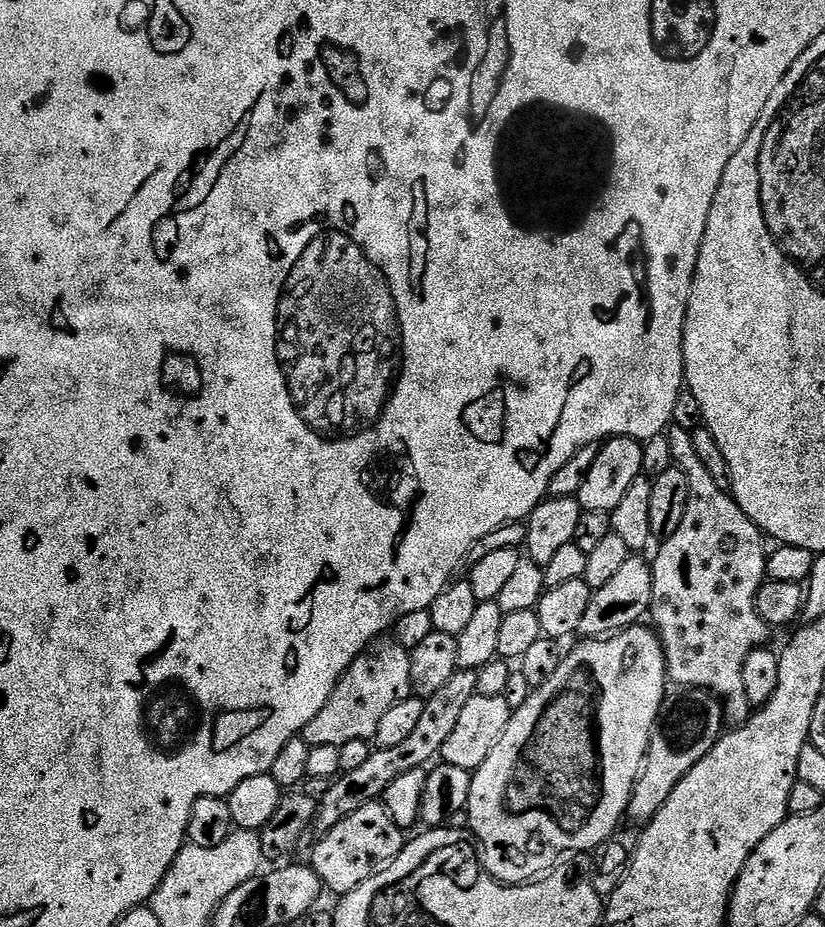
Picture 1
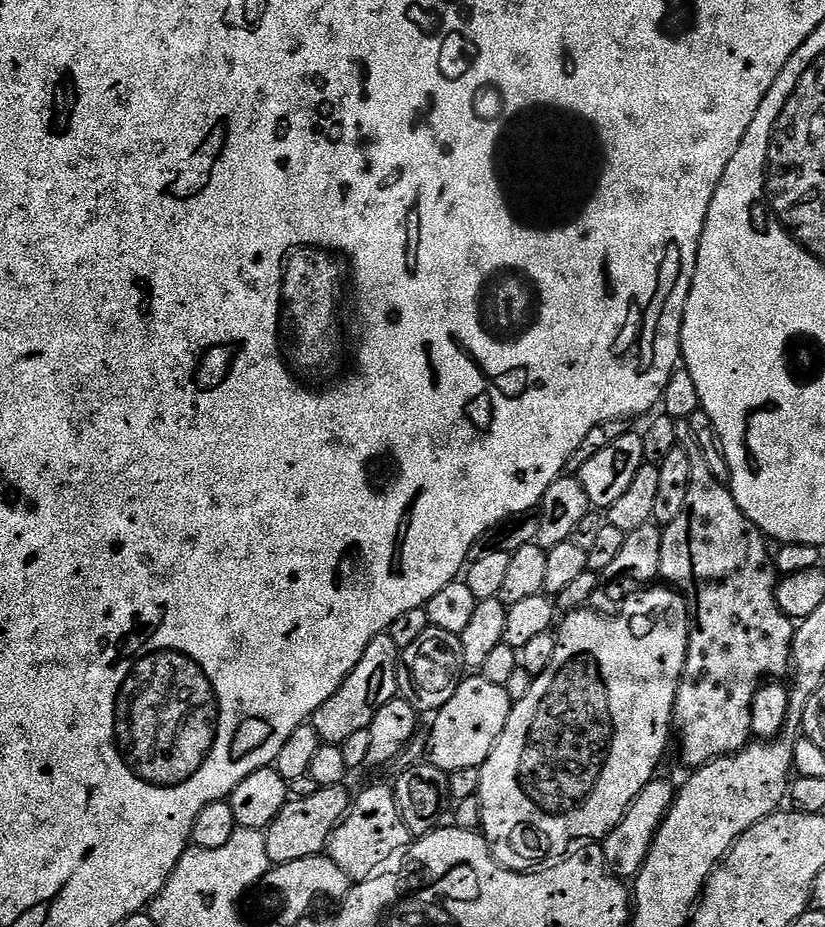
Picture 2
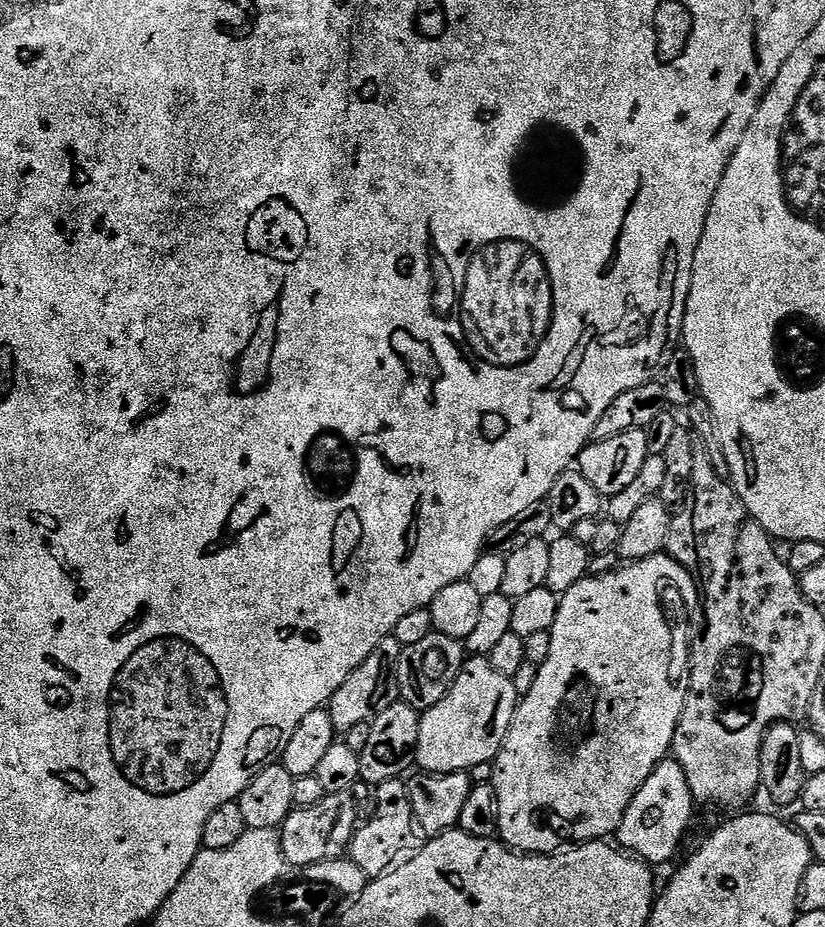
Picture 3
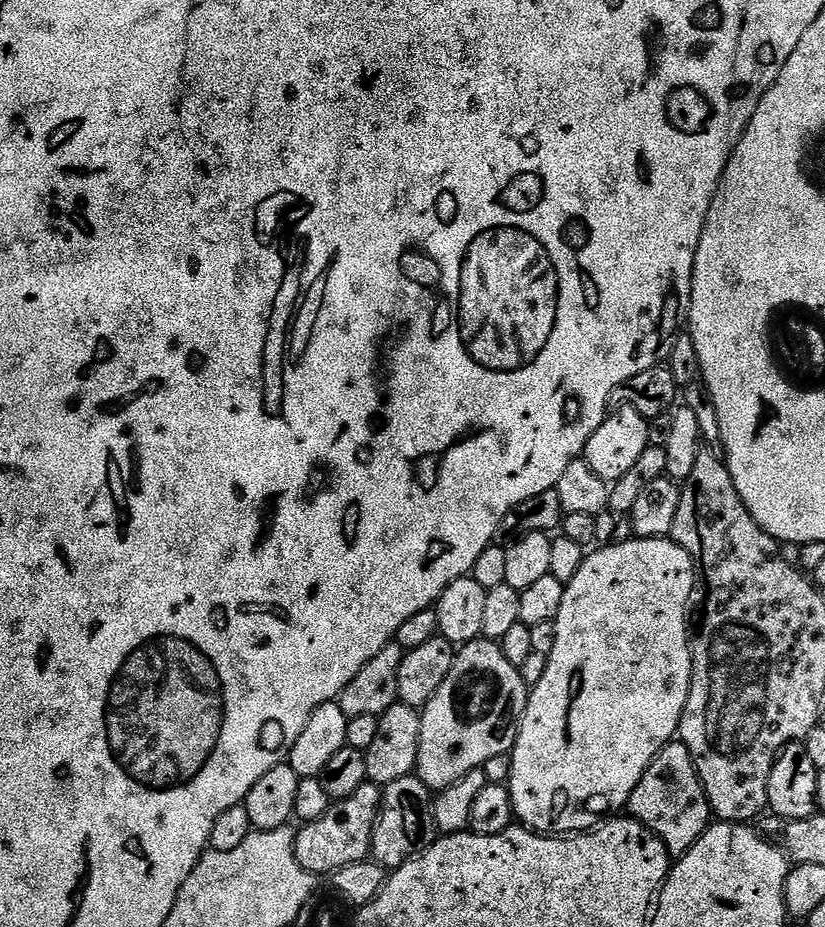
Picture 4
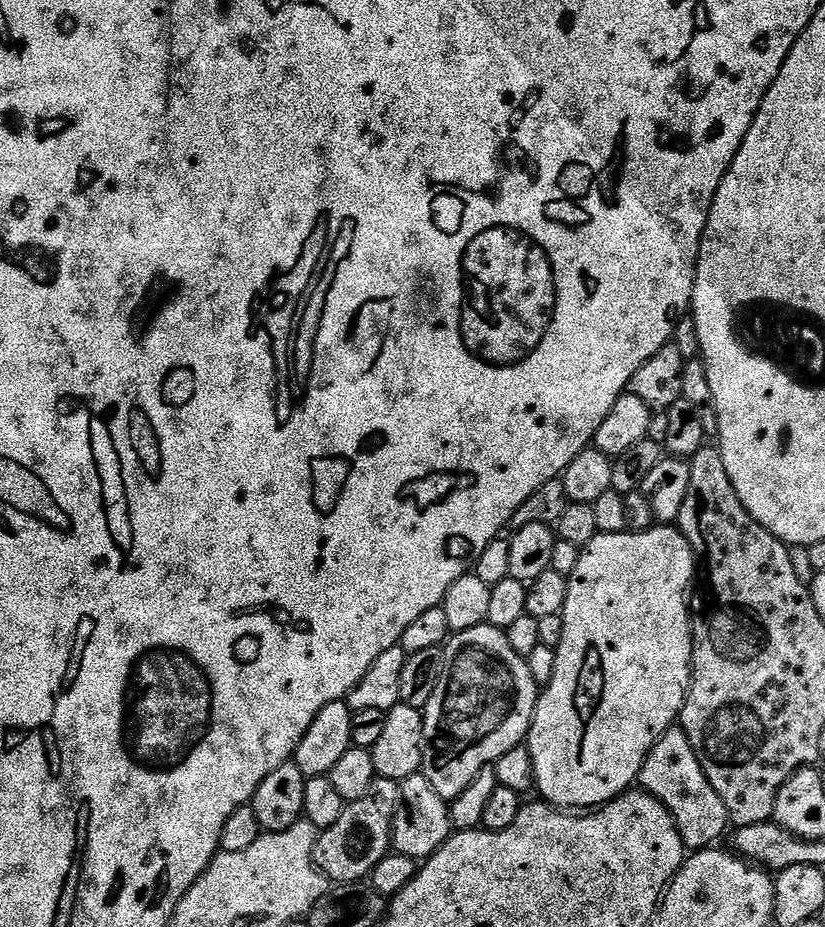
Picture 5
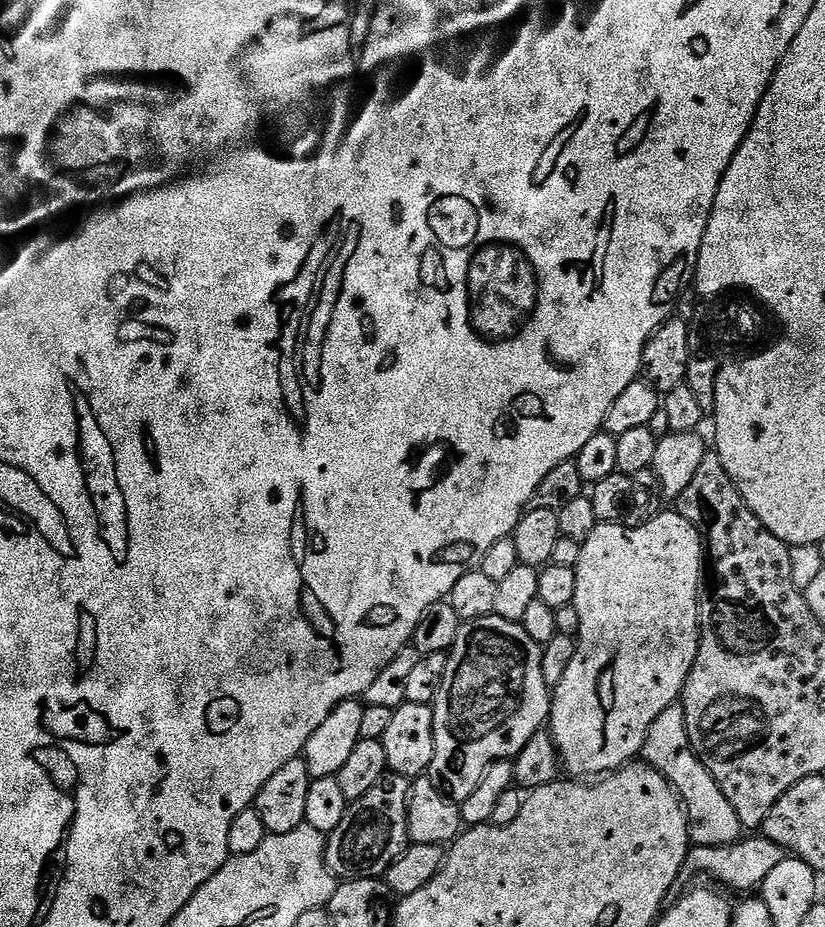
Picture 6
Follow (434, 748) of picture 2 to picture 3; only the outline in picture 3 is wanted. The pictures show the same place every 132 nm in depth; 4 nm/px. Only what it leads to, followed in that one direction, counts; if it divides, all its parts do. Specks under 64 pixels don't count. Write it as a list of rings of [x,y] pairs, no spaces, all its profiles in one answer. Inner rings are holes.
[[[465,659],[446,698],[420,717],[416,764],[426,772],[468,772],[474,766],[492,764],[510,730],[517,703],[513,677],[498,674],[491,659]]]

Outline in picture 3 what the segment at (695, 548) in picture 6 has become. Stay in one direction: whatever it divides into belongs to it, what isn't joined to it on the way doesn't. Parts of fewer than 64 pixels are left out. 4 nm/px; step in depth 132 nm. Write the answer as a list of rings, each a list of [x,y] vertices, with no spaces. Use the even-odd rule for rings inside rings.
[[[667,554],[634,560],[601,576],[587,575],[582,582],[578,582],[578,586],[570,586],[570,590],[562,593],[558,618],[554,618],[551,630],[550,658],[539,665],[534,686],[530,686],[530,690],[523,693],[517,703],[512,725],[494,761],[492,784],[498,794],[498,836],[503,843],[525,854],[551,854],[561,851],[565,846],[604,840],[615,833],[626,814],[626,806],[630,806],[642,782],[646,782],[654,766],[661,764],[671,753],[674,730],[688,697],[688,679],[692,673],[692,627],[699,625],[701,620],[702,597],[700,589],[696,587],[696,580],[673,556]]]

